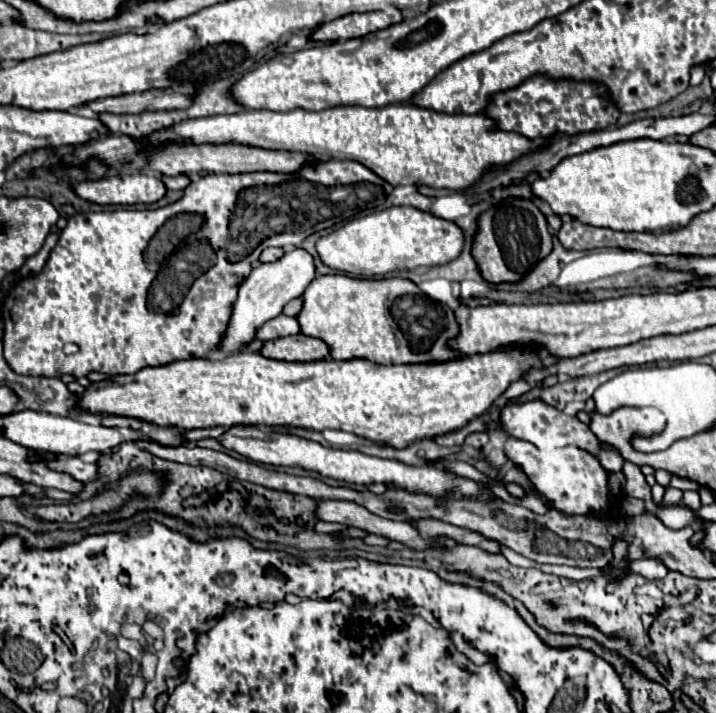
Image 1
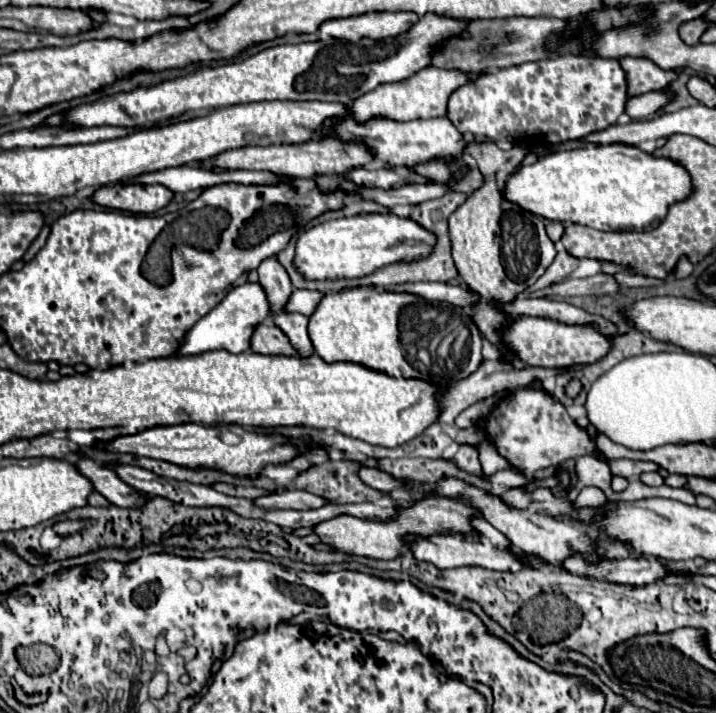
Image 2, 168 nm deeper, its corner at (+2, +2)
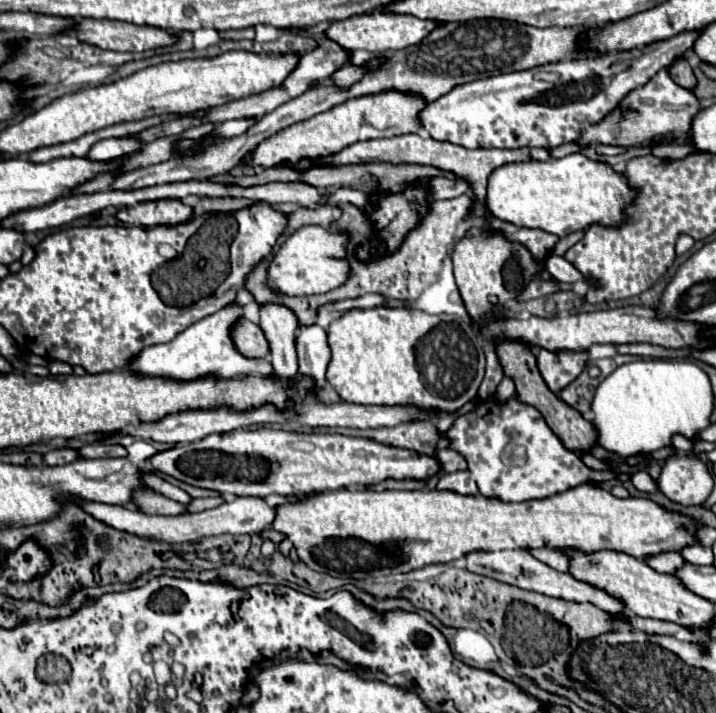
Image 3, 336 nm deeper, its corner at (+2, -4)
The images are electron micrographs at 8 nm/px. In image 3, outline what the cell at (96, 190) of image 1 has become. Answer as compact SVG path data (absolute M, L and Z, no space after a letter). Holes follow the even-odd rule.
M180 200L144 202L132 208L120 208L116 218L126 226L178 226L194 218L194 210Z

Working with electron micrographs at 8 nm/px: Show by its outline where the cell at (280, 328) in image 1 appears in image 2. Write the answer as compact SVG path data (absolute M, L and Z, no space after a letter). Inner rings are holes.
M280 312L276 314L274 318L274 324L290 338L292 346L296 348L296 352L300 356L310 356L310 350L312 350L312 342L308 338L308 316L304 314L286 314L286 312Z

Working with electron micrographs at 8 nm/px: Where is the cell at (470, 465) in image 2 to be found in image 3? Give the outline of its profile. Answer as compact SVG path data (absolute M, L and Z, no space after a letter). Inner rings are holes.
M454 472L454 474L444 474L444 478L438 480L438 490L450 490L456 494L464 496L478 496L478 486L476 480L470 478L470 472Z

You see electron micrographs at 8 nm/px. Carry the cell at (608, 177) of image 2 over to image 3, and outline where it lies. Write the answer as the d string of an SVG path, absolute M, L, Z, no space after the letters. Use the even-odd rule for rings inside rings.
M576 152L566 158L514 162L496 168L488 178L486 210L498 220L512 222L520 228L540 228L562 238L570 232L586 230L590 224L618 226L624 220L624 206L634 194L624 174Z

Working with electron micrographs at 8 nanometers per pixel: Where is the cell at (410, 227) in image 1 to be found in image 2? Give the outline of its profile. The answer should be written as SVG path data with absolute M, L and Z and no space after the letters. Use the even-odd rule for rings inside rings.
M366 214L338 218L306 230L296 242L294 266L310 280L362 278L396 262L422 260L432 254L436 236L412 218L394 214Z

